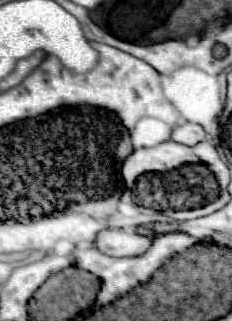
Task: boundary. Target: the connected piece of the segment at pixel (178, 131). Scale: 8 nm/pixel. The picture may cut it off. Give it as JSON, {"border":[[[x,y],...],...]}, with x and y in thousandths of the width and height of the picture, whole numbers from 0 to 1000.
{"border":[[[789,383],[746,402],[737,433],[763,445],[789,445],[789,452],[849,452],[849,445],[884,439],[884,408],[849,383]]]}

